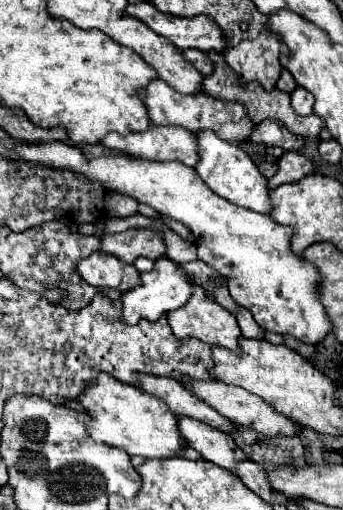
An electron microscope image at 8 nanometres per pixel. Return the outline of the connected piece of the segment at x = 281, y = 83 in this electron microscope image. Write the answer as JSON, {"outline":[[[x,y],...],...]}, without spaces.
{"outline":[[[284,69],[282,75],[280,75],[280,79],[278,79],[278,83],[276,83],[276,87],[282,89],[282,91],[286,91],[286,93],[292,93],[292,91],[296,89],[296,81],[294,81],[292,75]]]}

